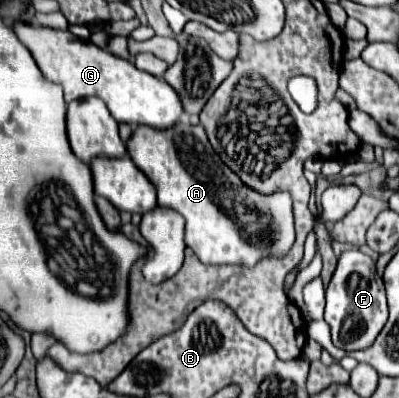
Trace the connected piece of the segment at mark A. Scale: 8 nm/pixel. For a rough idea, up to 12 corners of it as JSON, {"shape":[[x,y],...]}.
{"shape":[[202,125],[136,127],[126,149],[208,265],[294,243],[288,193],[244,187]]}

